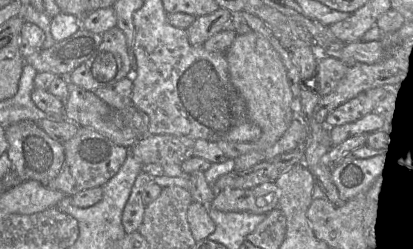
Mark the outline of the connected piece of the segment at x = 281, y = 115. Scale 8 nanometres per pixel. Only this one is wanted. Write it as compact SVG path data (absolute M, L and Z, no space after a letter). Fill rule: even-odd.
M256 32L238 34L226 52L232 85L245 101L250 120L262 131L260 138L251 142L254 148L235 159L236 170L246 170L265 160L265 152L287 131L297 117L297 106L287 70L280 55L270 42Z

